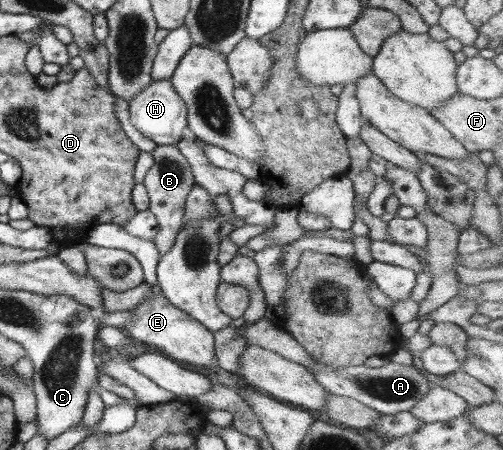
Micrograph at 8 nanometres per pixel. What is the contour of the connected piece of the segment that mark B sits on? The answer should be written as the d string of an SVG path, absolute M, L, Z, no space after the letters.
M156 144L152 154L154 164L145 175L143 184L150 199L148 209L155 214L158 223L158 234L153 242L159 255L163 256L173 247L176 235L184 225L186 199L195 185L195 179L187 158L174 144Z

